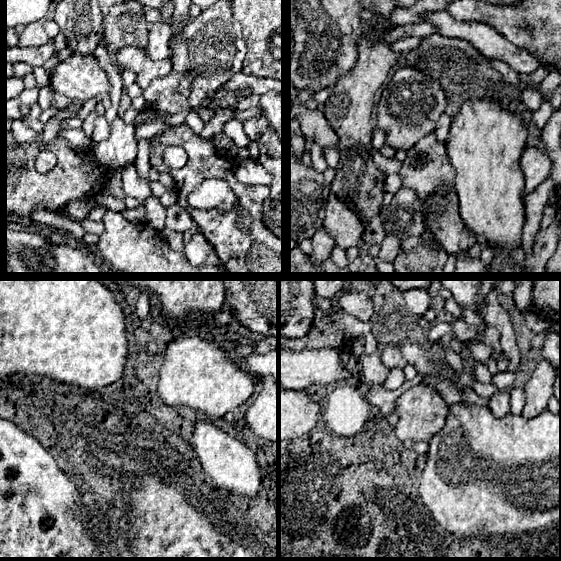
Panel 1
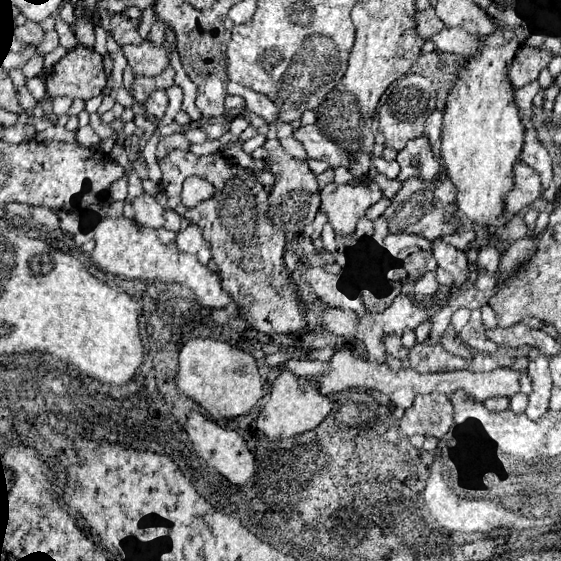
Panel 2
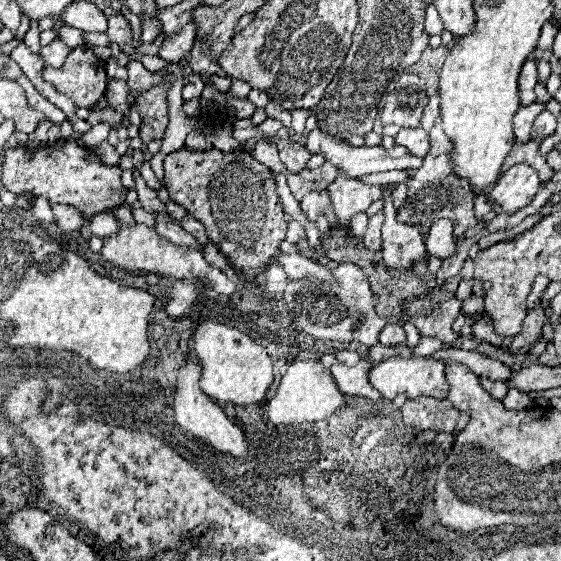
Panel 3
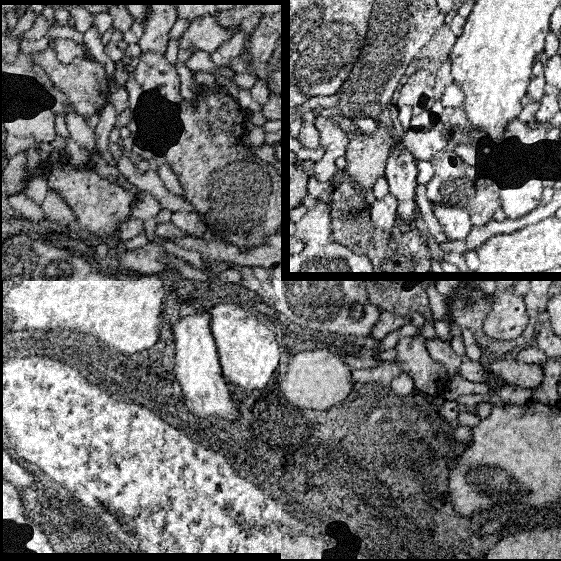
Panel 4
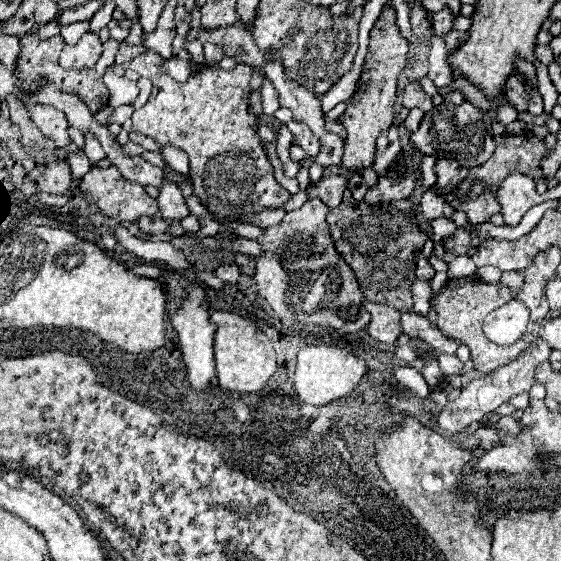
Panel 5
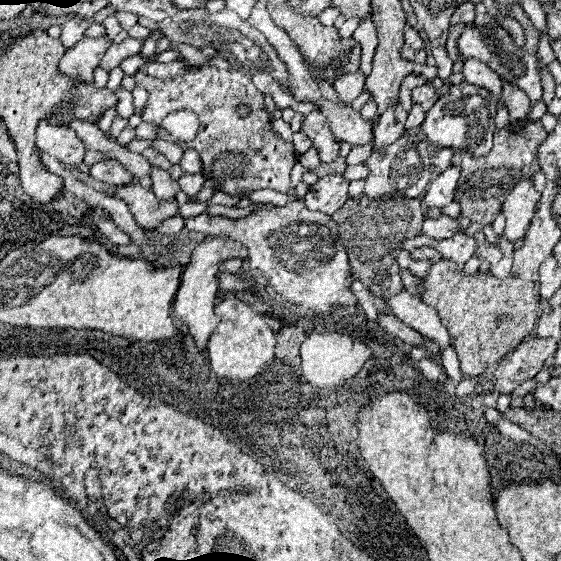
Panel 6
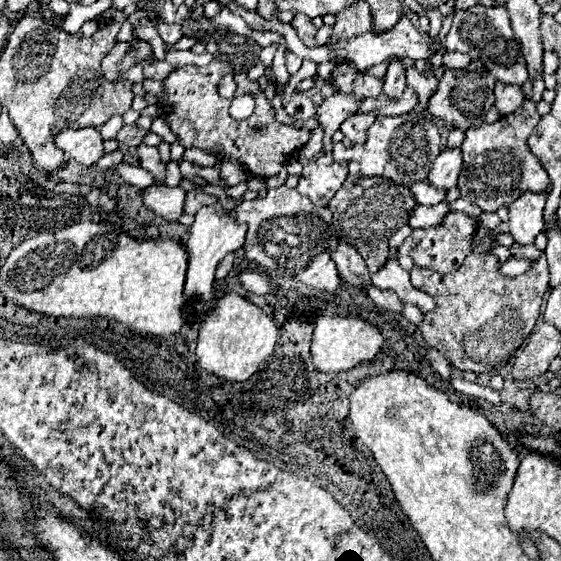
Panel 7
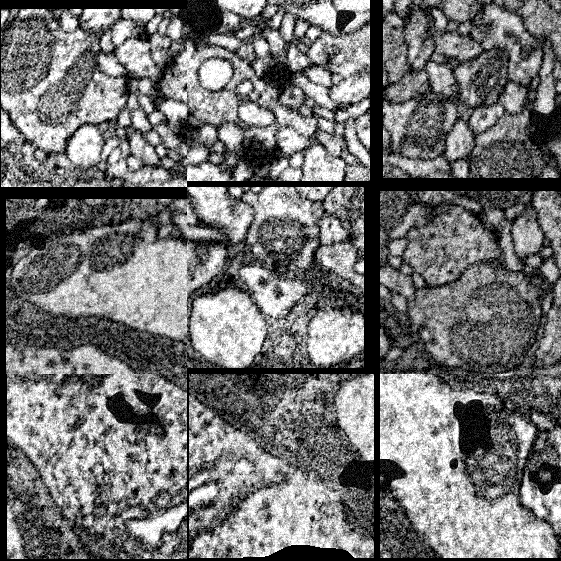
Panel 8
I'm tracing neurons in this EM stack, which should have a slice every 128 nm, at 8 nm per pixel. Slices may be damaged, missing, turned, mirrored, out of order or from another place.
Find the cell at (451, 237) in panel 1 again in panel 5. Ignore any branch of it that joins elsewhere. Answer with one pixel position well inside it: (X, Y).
(415, 118)

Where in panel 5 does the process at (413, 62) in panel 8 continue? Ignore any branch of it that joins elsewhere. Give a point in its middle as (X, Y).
(388, 145)

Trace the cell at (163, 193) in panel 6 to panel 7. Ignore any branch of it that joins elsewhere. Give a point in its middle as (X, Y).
(150, 157)

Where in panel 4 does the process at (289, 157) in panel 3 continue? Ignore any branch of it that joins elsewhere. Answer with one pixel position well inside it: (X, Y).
(309, 138)

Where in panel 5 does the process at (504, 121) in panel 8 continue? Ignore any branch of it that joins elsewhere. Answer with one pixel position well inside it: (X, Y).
(472, 190)

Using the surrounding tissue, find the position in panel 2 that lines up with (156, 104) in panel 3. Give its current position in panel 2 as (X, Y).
(155, 101)

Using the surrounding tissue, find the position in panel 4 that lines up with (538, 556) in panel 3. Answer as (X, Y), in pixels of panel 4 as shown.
(538, 554)

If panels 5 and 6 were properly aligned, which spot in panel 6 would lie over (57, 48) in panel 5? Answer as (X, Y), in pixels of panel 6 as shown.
(55, 56)

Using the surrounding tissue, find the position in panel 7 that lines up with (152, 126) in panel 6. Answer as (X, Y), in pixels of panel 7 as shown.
(155, 124)

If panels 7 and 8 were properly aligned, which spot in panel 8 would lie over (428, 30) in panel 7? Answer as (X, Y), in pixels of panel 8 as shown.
(440, 28)

